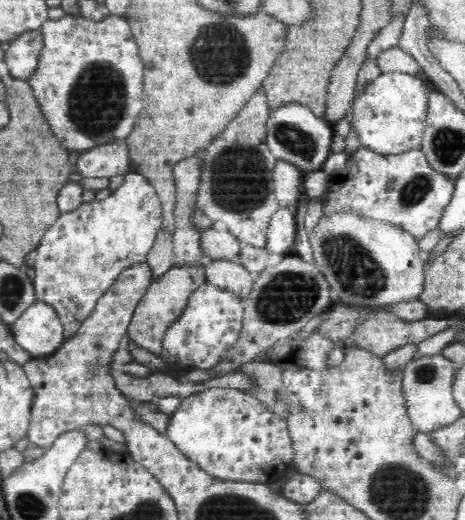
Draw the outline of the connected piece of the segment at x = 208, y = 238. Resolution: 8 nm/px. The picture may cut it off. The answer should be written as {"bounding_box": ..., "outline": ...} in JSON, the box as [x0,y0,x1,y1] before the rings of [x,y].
{"bounding_box":[201,228,243,262],"outline":[[[210,228],[203,233],[201,249],[204,256],[212,259],[212,262],[235,261],[242,252],[243,246],[232,233],[215,231]]]}

